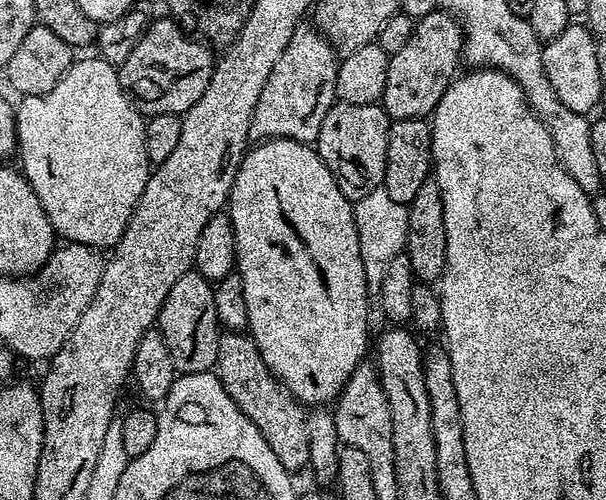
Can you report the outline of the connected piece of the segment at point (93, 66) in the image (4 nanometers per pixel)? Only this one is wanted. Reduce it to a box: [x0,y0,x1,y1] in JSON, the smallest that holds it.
[16,56,152,251]

